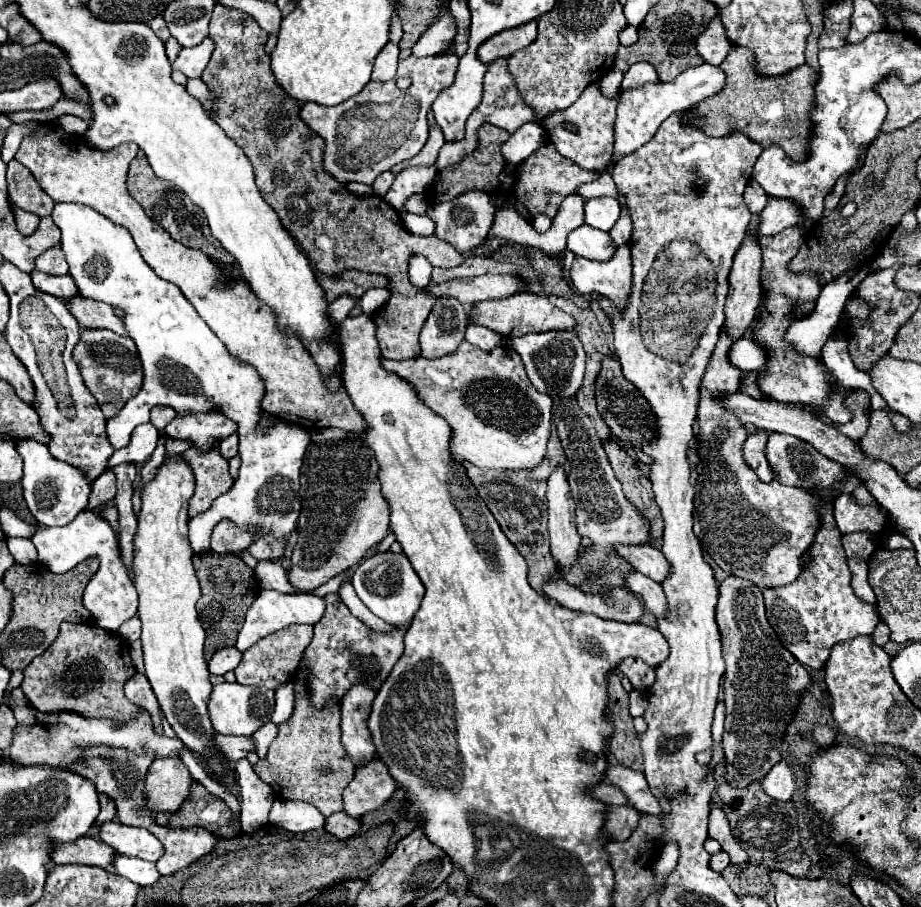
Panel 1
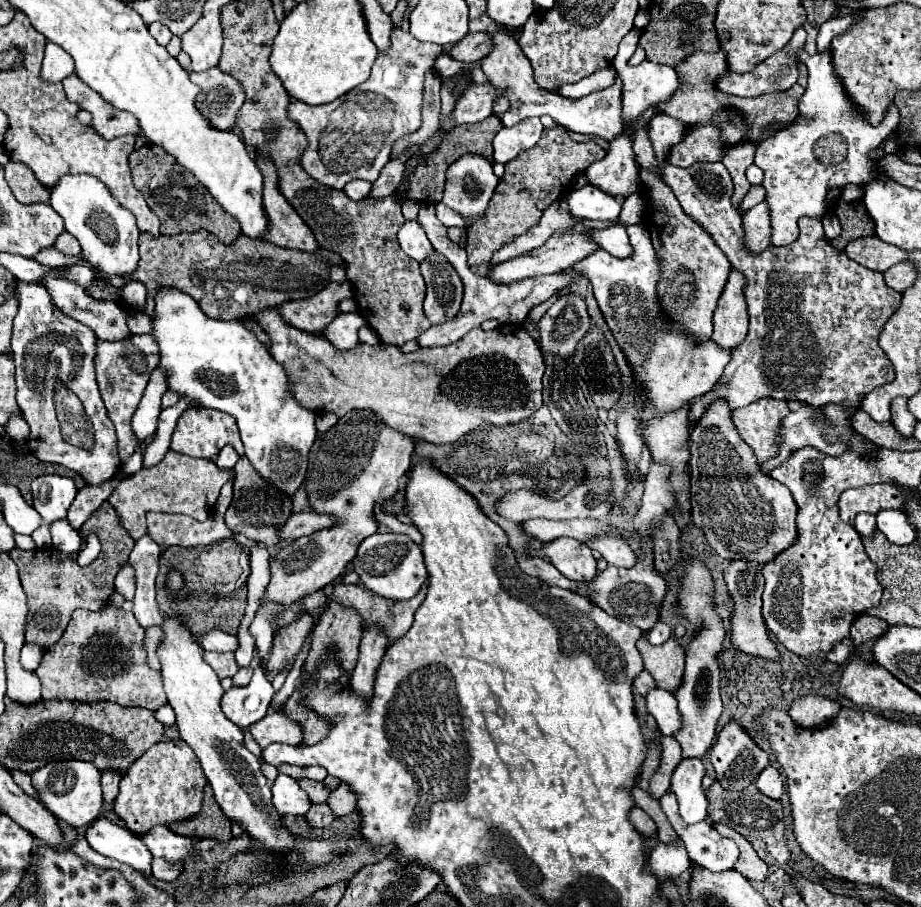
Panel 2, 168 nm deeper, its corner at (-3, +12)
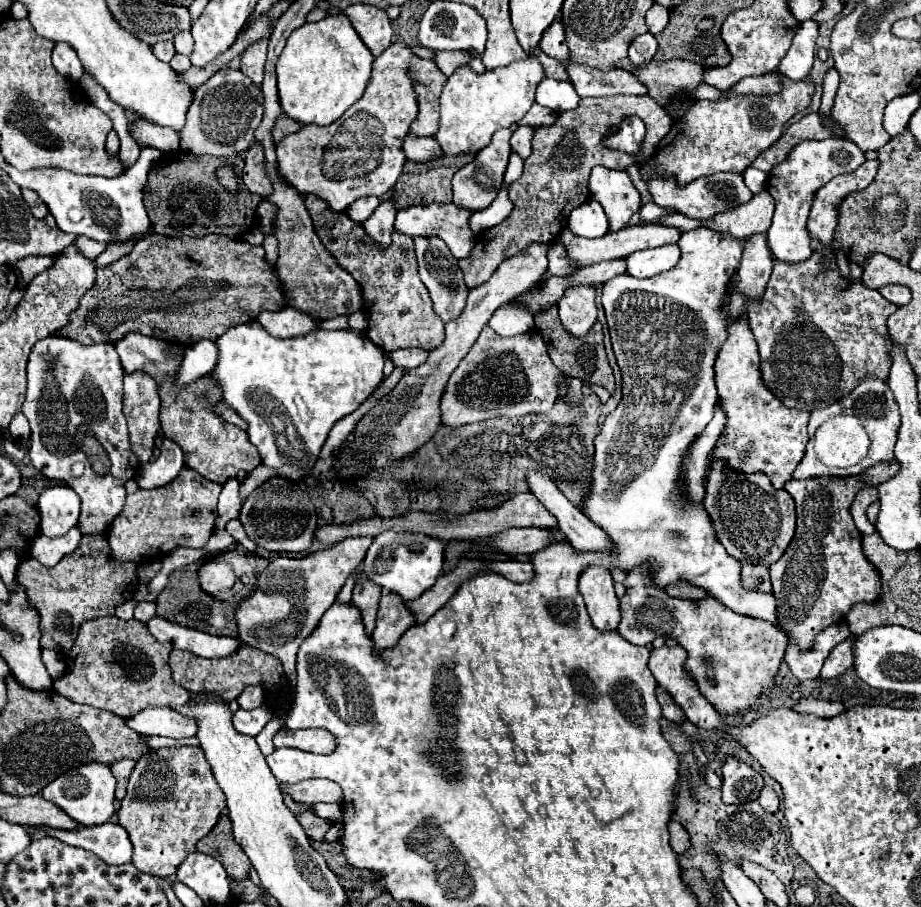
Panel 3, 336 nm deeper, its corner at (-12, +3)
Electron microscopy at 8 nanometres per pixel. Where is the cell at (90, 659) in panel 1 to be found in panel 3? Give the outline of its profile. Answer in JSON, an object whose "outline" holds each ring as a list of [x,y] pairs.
{"outline":[[[117,616],[87,620],[85,624],[81,624],[79,636],[69,652],[71,658],[67,658],[67,672],[53,682],[53,690],[77,704],[89,704],[93,708],[109,710],[121,718],[133,716],[135,712],[149,706],[177,708],[189,700],[189,692],[171,680],[171,670],[167,664],[169,652],[171,652],[171,644],[159,644],[149,634],[145,624],[139,620],[125,622],[125,620],[119,620]]]}

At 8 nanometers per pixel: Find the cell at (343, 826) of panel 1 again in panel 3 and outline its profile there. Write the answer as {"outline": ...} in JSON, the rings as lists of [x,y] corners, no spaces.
{"outline":[[[305,810],[303,814],[299,814],[299,824],[307,832],[307,836],[313,840],[323,840],[327,830],[333,826],[329,820],[315,816],[315,812],[311,812],[311,810]]]}

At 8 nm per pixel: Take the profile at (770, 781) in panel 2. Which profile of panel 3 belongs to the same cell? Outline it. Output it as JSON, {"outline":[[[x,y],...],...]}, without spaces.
{"outline":[[[765,786],[761,790],[761,796],[759,796],[759,804],[763,806],[765,812],[771,812],[775,814],[779,810],[779,794],[771,788],[771,786]]]}

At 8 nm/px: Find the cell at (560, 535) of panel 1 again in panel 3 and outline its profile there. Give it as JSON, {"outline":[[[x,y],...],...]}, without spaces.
{"outline":[[[587,566],[579,576],[579,592],[585,598],[595,628],[615,630],[621,616],[611,574],[603,566]]]}

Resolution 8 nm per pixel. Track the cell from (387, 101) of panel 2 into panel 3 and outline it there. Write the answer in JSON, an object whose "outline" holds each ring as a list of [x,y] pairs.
{"outline":[[[393,42],[381,56],[377,56],[363,98],[347,108],[343,120],[335,120],[335,124],[329,124],[327,128],[317,128],[317,124],[303,124],[301,130],[287,134],[277,144],[279,174],[301,194],[315,194],[327,200],[331,210],[337,212],[345,210],[353,200],[361,196],[383,198],[385,194],[389,194],[403,172],[403,164],[407,162],[403,154],[403,136],[409,132],[415,116],[419,114],[419,102],[411,80],[411,64],[415,58],[419,56],[411,50],[409,44]]]}

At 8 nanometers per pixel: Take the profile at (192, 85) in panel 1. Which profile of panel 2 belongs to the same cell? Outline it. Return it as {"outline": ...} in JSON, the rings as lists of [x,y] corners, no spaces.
{"outline":[[[218,67],[202,73],[190,73],[190,81],[200,87],[196,109],[204,115],[204,119],[214,129],[232,131],[236,125],[236,115],[246,99],[242,85]]]}

